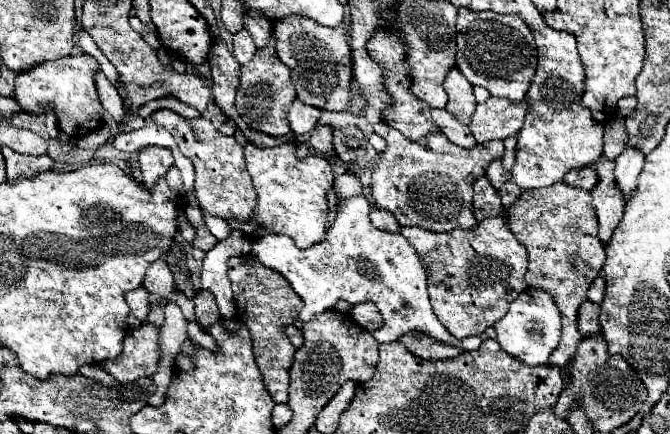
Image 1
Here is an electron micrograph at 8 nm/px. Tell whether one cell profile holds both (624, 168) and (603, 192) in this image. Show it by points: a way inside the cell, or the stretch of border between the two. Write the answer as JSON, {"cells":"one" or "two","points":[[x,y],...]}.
{"cells":"two","points":[[614,161],[615,169],[613,170],[613,172],[615,177],[615,184],[616,187],[619,189],[620,199],[623,199],[625,204]]}

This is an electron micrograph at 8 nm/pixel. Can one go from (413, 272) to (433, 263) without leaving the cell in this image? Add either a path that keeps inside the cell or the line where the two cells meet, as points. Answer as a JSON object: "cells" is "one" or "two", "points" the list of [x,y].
{"cells":"two","points":[[399,231],[413,245],[421,259],[427,275],[429,300],[435,316],[447,329],[447,332],[450,332],[456,339],[459,339]]}

